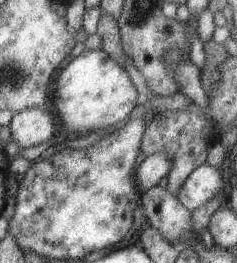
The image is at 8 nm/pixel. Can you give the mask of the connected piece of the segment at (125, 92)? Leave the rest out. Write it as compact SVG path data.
M84 49L58 73L52 104L71 138L125 120L139 100L128 74L118 63L100 49Z

